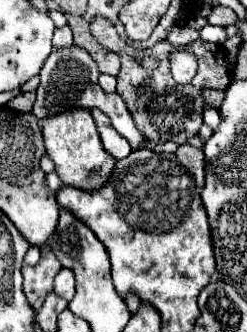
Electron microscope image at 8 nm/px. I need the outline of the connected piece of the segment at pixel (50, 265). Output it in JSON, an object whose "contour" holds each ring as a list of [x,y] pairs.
{"contour":[[[48,249],[48,253],[42,253],[40,261],[30,267],[22,267],[22,277],[24,277],[24,293],[30,301],[30,305],[38,311],[42,307],[42,301],[46,299],[46,293],[54,291],[54,277],[60,271],[60,261],[56,255]]]}

